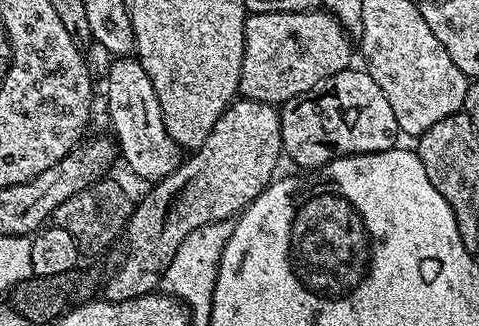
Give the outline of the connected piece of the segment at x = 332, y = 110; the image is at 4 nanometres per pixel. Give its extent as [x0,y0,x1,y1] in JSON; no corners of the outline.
[280,68,398,170]

